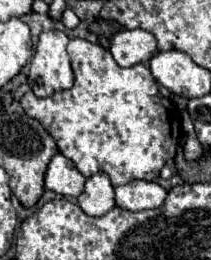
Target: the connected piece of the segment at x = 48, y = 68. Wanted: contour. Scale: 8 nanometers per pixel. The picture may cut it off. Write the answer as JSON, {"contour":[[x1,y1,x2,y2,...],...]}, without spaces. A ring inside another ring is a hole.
{"contour":[[45,30,39,34,27,82,41,98,73,86,73,70,65,50,67,40,69,38,59,30]]}

